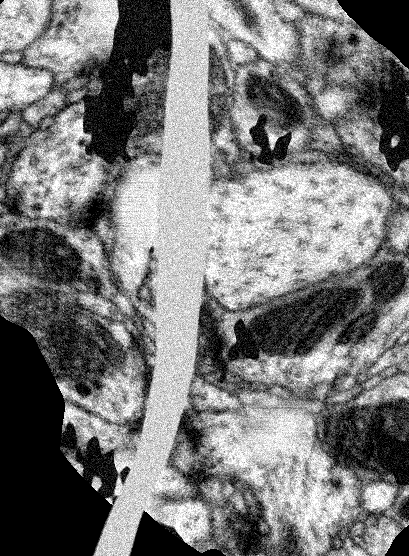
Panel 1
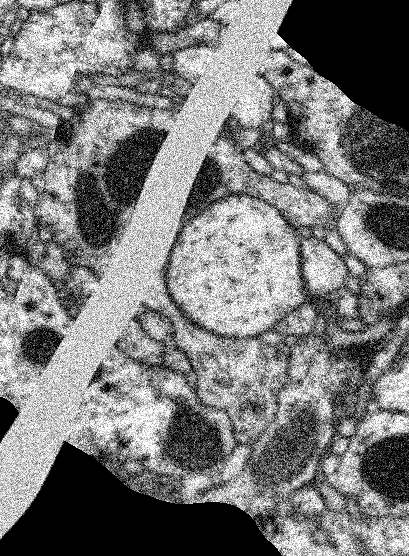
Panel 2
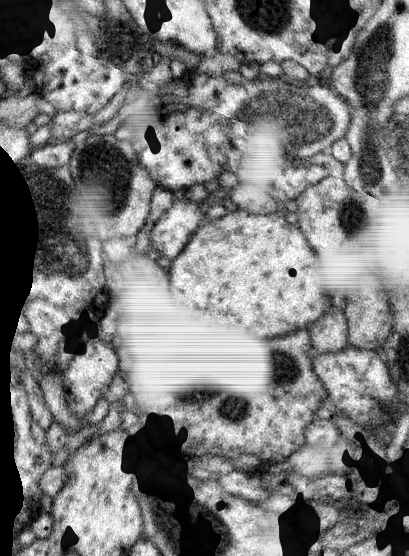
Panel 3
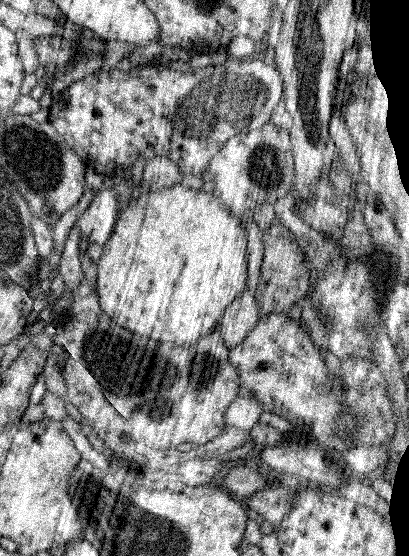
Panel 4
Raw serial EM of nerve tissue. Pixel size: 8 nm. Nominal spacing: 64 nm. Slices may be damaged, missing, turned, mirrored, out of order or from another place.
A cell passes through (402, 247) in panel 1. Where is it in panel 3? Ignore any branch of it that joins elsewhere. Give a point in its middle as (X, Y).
(330, 335)

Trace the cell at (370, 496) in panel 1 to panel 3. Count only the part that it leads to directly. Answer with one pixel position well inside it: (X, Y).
(142, 555)

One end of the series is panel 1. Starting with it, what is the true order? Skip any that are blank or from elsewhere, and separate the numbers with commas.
1, 4, 3, 2

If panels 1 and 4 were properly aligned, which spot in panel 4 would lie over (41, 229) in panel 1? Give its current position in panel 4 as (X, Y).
(59, 145)

